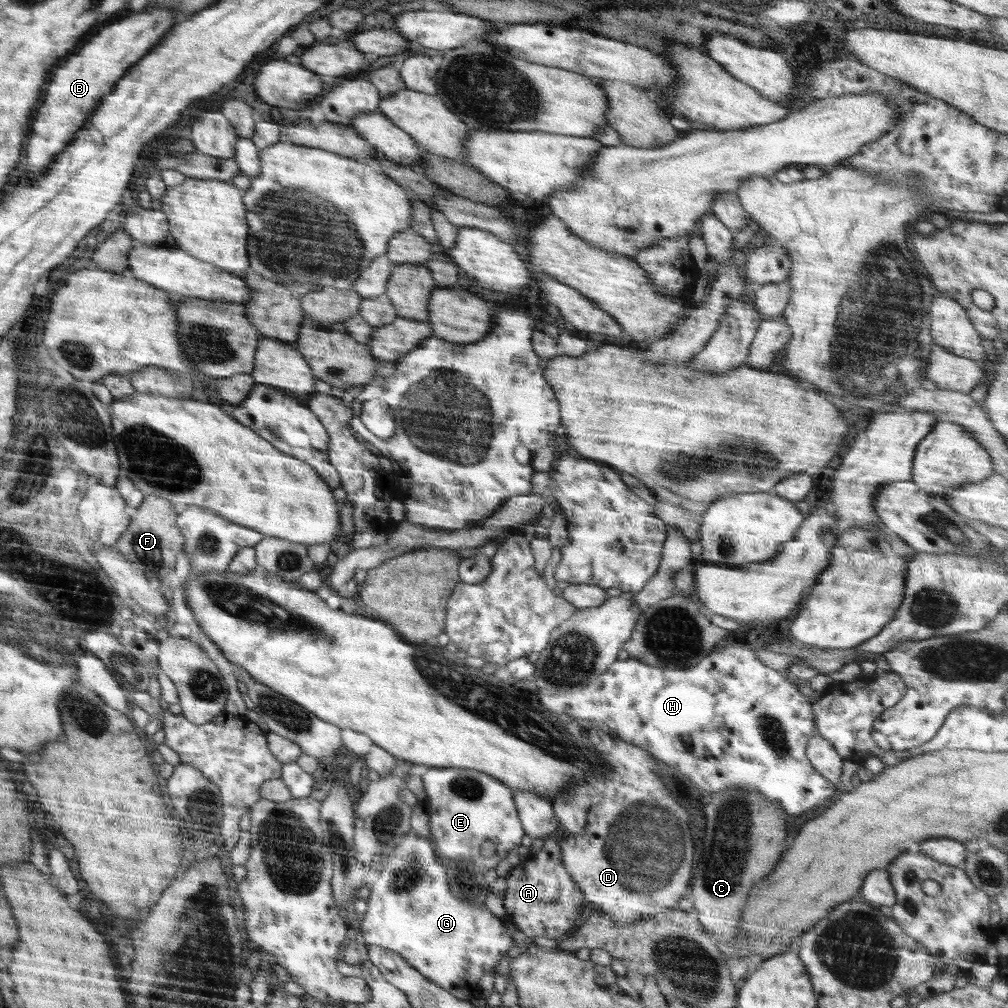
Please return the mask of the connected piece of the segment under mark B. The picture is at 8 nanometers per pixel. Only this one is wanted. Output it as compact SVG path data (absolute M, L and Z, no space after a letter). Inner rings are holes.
M162 8L144 10L142 14L134 14L106 26L94 36L88 44L80 48L78 54L70 56L50 80L43 102L34 117L32 140L26 148L26 164L28 178L40 178L48 172L54 158L74 141L74 136L81 130L89 119L100 108L106 96L113 92L117 81L134 66L142 63L146 52L170 30L174 24L174 16Z

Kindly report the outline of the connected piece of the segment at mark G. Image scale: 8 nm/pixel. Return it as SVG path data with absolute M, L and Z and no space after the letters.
M410 830L394 845L394 854L380 857L381 870L370 880L370 896L366 898L367 910L361 918L360 930L367 945L380 946L398 953L404 960L446 990L456 999L468 1001L483 990L478 982L488 970L493 970L515 942L503 920L485 906L478 907L468 901L458 900L448 889L445 861L438 856L431 838L422 838Z

